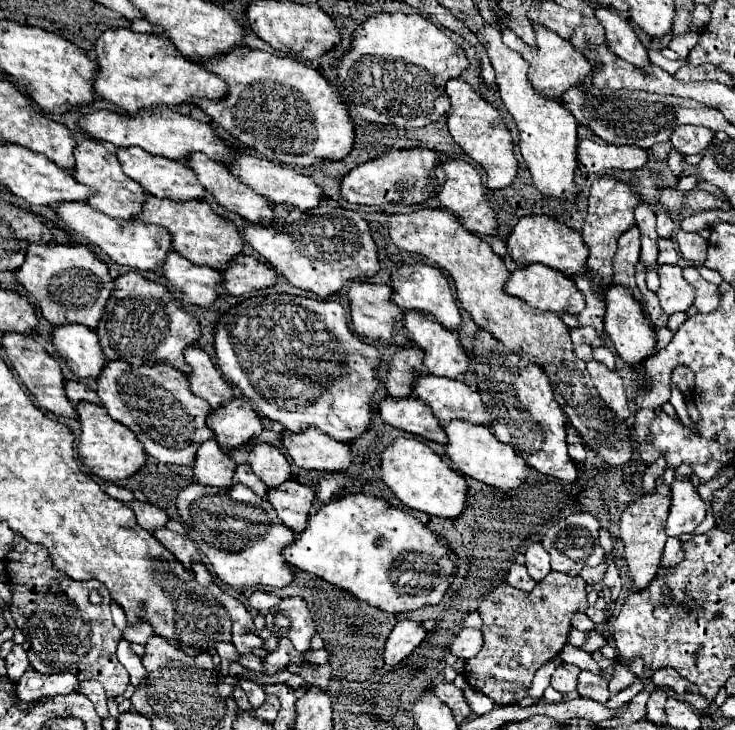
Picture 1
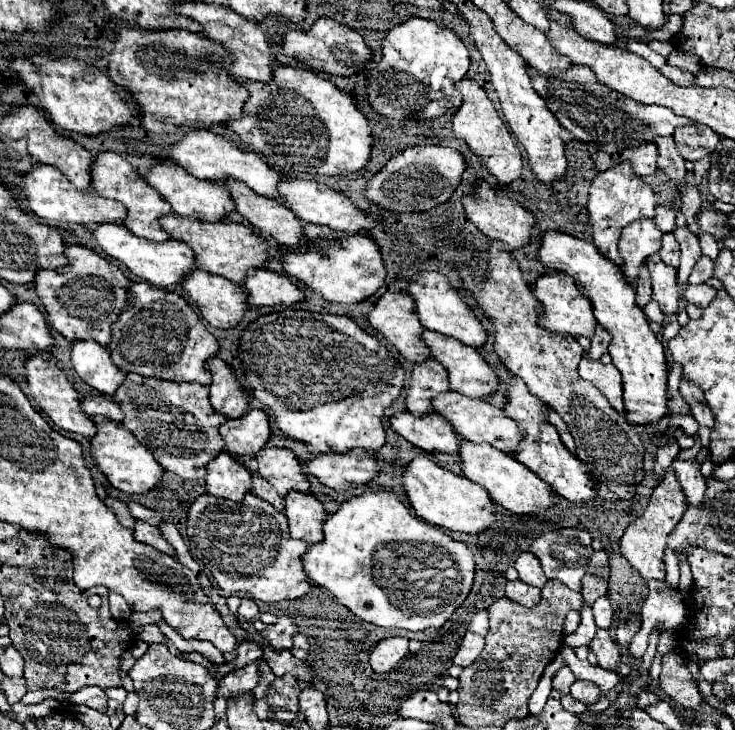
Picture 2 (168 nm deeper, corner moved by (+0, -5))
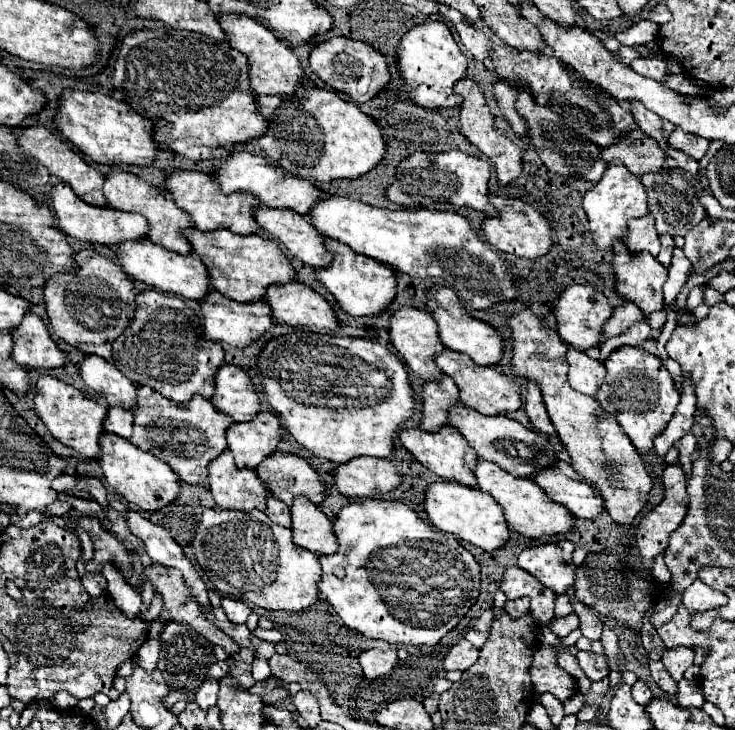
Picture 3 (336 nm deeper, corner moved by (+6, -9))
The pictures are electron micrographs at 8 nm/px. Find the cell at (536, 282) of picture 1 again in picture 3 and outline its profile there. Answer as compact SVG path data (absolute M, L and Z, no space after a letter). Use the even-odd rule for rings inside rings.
M571 285L569 289L565 289L559 299L553 305L553 315L557 319L557 333L563 339L563 343L579 349L579 351L587 351L591 347L599 347L603 343L601 333L603 333L603 325L605 321L613 315L613 303L609 301L607 295L603 295L601 291L597 291L591 285Z

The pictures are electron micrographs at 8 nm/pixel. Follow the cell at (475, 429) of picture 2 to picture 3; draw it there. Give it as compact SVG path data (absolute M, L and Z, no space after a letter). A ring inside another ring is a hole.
M455 405L451 407L449 411L449 425L459 429L459 433L467 439L467 443L477 451L479 457L483 457L485 461L491 461L495 465L499 465L503 471L515 475L515 477L533 477L537 471L545 469L545 467L553 467L559 457L555 455L555 449L551 445L551 439L543 437L541 433L537 431L531 431L527 429L525 425L521 425L519 421L515 419L509 419L507 415L479 415L477 411L471 411L467 409L465 405ZM515 443L527 443L527 445L533 445L533 447L539 447L541 449L541 455L535 459L535 461L523 461L519 455L517 455L517 449L515 449Z

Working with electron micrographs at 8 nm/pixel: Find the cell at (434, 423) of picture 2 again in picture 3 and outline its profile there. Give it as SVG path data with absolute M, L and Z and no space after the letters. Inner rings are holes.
M443 427L439 433L429 433L423 429L407 429L399 435L401 445L431 473L445 481L457 481L467 487L477 487L475 479L475 463L479 461L479 455L473 447L465 441L465 437L455 427Z

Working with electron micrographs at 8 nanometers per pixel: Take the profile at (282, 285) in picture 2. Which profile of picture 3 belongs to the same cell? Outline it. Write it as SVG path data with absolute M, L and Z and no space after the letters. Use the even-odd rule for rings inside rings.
M287 283L287 285L273 285L265 301L271 305L273 317L279 323L291 327L307 327L313 333L335 333L339 327L339 319L329 305L329 301L301 283Z

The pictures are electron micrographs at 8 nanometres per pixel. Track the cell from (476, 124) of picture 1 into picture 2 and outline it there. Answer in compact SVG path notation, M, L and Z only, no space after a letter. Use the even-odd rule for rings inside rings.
M461 79L455 83L455 89L463 95L463 103L457 109L457 113L453 115L453 135L457 139L463 139L469 145L473 155L477 155L483 161L483 165L499 181L499 185L507 185L507 183L515 181L523 169L521 151L517 149L513 137L509 135L505 123L501 121L493 103L485 95L483 87L473 79Z

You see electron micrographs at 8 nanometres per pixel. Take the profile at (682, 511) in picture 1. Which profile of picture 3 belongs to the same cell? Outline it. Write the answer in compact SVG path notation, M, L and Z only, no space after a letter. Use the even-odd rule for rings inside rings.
M689 431L687 435L683 435L683 437L675 443L675 447L679 449L679 463L683 463L683 469L685 469L687 477L689 477L689 475L691 475L691 465L693 465L691 453L697 449L697 439L695 439L693 431Z

